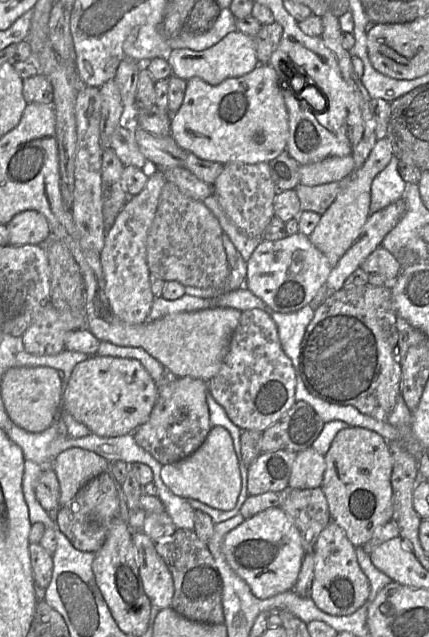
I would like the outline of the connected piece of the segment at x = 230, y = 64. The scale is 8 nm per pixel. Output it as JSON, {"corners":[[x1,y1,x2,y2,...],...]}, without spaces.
{"corners":[[238,30,230,32,217,44,203,51,173,50,168,56,167,62,170,64,174,76,185,81,198,77,212,86,219,85,228,78,244,76,260,64,256,57,254,38]]}

